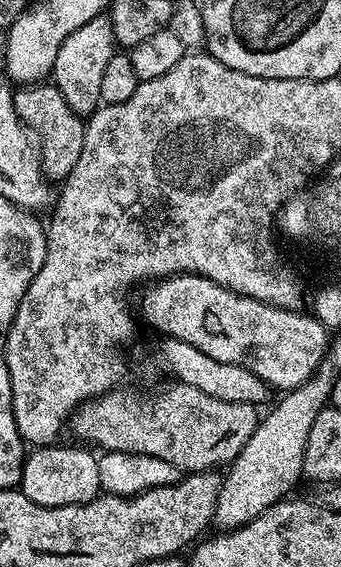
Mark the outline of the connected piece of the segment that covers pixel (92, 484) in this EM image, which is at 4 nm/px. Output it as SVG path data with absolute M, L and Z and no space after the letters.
M75 444L69 447L61 445L42 446L26 457L21 467L21 494L40 506L82 506L84 502L92 502L102 493L98 455L92 449Z

